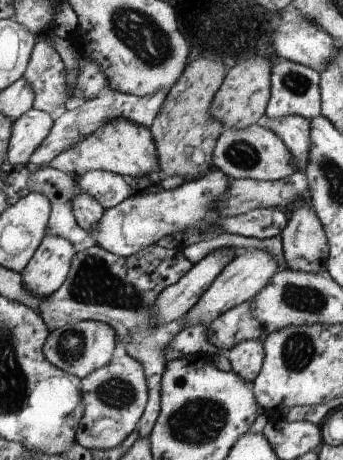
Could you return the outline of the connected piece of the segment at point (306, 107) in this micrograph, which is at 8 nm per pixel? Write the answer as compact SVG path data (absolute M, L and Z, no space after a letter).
M282 61L273 67L271 101L266 116L270 119L301 116L312 121L323 116L323 96L321 91L321 73L306 65Z

